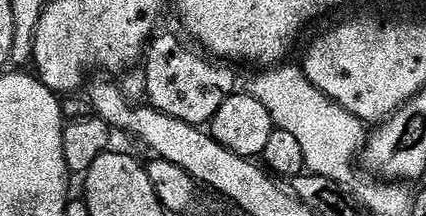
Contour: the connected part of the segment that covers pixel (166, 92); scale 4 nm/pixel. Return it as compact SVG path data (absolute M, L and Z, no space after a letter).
M159 35L149 42L142 63L146 73L147 106L178 121L186 121L186 125L211 124L214 113L222 109L222 101L237 94L236 75L232 72L235 70L227 62L217 61L199 50L191 51L176 35Z

